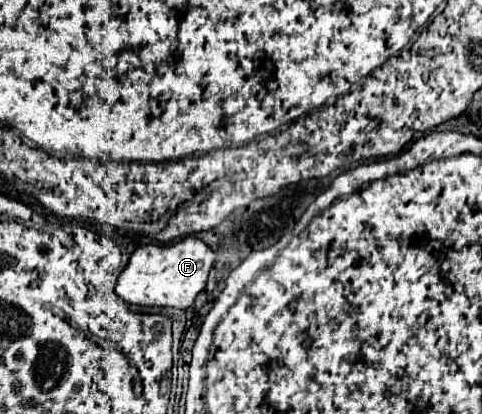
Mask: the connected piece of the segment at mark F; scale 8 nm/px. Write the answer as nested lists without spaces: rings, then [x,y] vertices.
[[[184,237],[170,245],[138,247],[132,253],[126,269],[118,277],[116,293],[126,303],[140,307],[188,309],[194,303],[196,295],[204,291],[212,265],[214,265],[212,249],[196,237]]]

